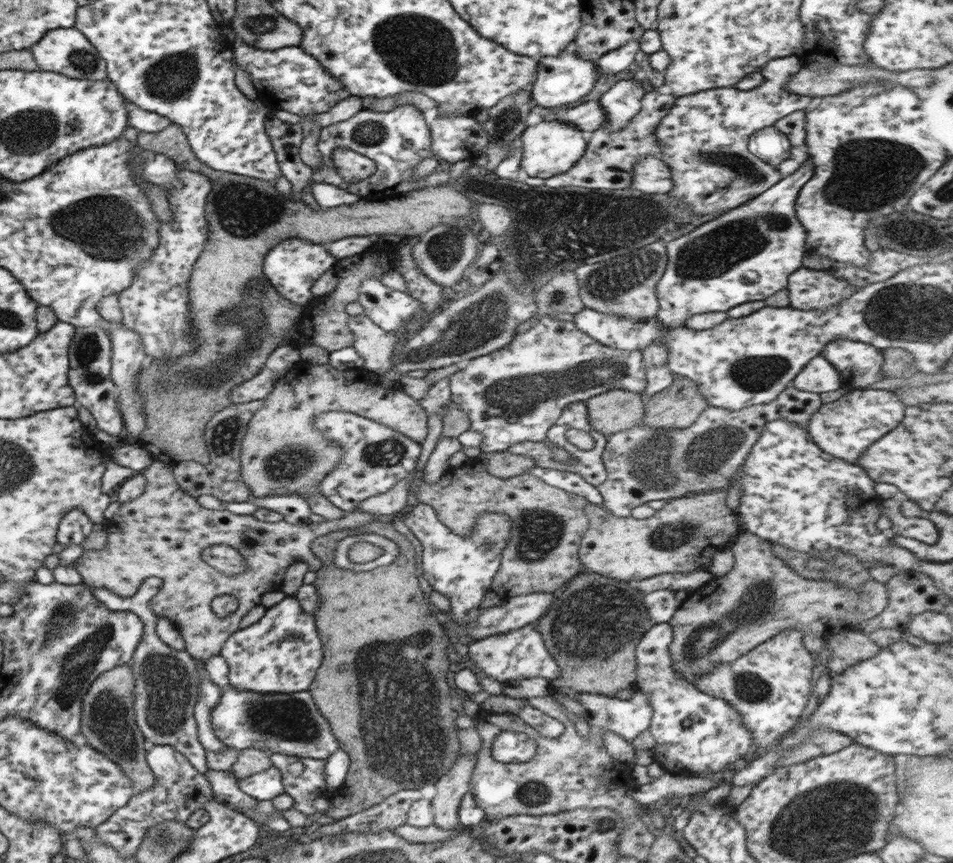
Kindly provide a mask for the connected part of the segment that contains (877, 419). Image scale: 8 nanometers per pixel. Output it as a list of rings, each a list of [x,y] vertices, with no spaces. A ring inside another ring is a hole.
[[[852,389],[837,400],[820,405],[817,412],[810,416],[806,431],[810,440],[823,452],[855,465],[867,447],[901,422],[904,408],[904,404],[891,391]]]

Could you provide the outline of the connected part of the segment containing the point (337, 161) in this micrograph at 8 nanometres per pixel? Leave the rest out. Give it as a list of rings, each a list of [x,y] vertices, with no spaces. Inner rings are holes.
[[[343,147],[334,148],[331,151],[330,162],[333,164],[333,170],[330,172],[351,183],[372,177],[376,170],[369,158]]]

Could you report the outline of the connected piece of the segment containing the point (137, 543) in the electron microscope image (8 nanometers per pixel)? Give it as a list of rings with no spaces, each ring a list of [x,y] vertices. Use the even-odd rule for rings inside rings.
[[[152,461],[149,466],[141,470],[145,479],[143,492],[135,499],[127,501],[119,506],[112,518],[105,522],[106,543],[99,550],[84,550],[72,564],[80,574],[82,582],[93,588],[103,588],[117,596],[129,597],[137,592],[139,585],[147,577],[157,577],[162,580],[162,586],[149,599],[148,607],[158,618],[168,618],[175,626],[184,643],[184,652],[189,657],[201,661],[207,661],[213,656],[219,655],[223,642],[239,627],[241,617],[251,608],[257,605],[258,600],[265,591],[271,591],[273,584],[282,584],[285,569],[291,563],[304,562],[308,571],[319,570],[321,562],[309,551],[309,544],[317,536],[345,530],[345,528],[359,528],[363,524],[369,524],[374,517],[368,512],[351,511],[335,520],[324,519],[323,522],[289,524],[285,521],[264,522],[259,521],[253,515],[237,515],[226,509],[221,511],[209,510],[197,503],[196,497],[185,494],[174,481],[172,466],[163,462]],[[212,544],[226,544],[235,550],[246,560],[247,566],[243,573],[238,575],[223,575],[207,565],[201,557],[201,550]],[[219,594],[229,594],[237,599],[237,608],[226,617],[219,618],[212,613],[210,602]]]

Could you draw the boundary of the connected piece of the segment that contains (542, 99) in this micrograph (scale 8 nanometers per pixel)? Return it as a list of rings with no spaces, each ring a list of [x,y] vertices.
[[[571,42],[560,53],[552,57],[541,57],[536,62],[536,79],[530,90],[530,98],[534,104],[543,108],[563,106],[563,104],[575,102],[575,100],[579,100],[585,94],[589,94],[598,76],[599,72],[594,61],[582,59],[576,53],[575,44]]]

